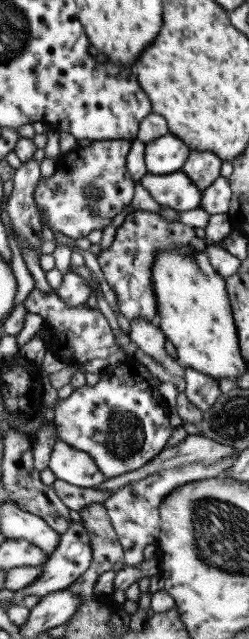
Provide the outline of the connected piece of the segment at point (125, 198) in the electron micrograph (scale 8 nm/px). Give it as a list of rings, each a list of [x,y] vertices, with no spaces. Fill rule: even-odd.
[[[92,141],[77,145],[72,151],[66,154],[60,154],[56,158],[56,170],[50,178],[40,178],[40,183],[34,191],[34,202],[38,208],[38,216],[41,218],[41,212],[47,214],[48,226],[55,232],[62,232],[70,238],[78,239],[87,237],[92,230],[104,230],[111,224],[112,219],[118,216],[132,202],[135,194],[135,184],[130,178],[128,170],[127,157],[131,150],[130,141]],[[87,186],[96,187],[98,195],[96,197],[86,197]]]

